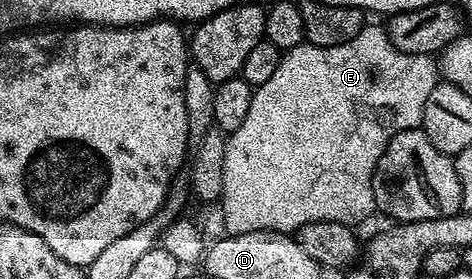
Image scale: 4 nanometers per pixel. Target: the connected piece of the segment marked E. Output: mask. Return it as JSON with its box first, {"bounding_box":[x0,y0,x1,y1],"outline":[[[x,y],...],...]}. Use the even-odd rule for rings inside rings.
{"bounding_box":[219,26,439,236],"outline":[[[366,26],[351,38],[351,42],[343,42],[343,46],[327,46],[320,48],[308,42],[288,49],[282,55],[281,61],[275,69],[275,74],[263,85],[254,87],[251,106],[247,109],[247,118],[239,130],[228,133],[226,139],[226,153],[223,161],[223,186],[219,206],[221,216],[225,219],[226,233],[238,236],[248,232],[283,232],[296,233],[304,224],[330,220],[340,224],[357,226],[360,220],[368,218],[375,212],[373,203],[373,175],[377,169],[379,158],[383,158],[383,150],[387,150],[387,142],[395,138],[403,130],[421,128],[423,106],[427,106],[427,98],[431,90],[439,82],[439,64],[433,56],[416,56],[407,54],[396,48],[385,33],[384,27]]]}

